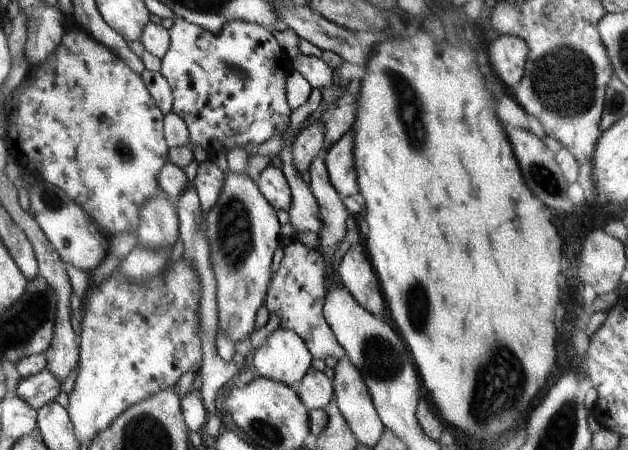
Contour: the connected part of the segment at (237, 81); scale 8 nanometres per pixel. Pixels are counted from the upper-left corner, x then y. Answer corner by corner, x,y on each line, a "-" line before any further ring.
177,17
174,24
168,29
170,35
170,48
167,53
162,57
162,66
159,72
169,82
172,89
172,96
174,97
174,104
172,112
183,119
189,132
190,147
201,147
205,149
210,158
218,153
227,153
236,147
245,149
247,143
265,143
271,137
281,137
285,130
288,130
289,118
291,115
291,108
286,100
286,79
293,69
291,60
288,58
287,53
269,30
259,24
242,22
239,20
230,21
225,23
221,29
217,31
206,30
203,26
189,23
186,19

